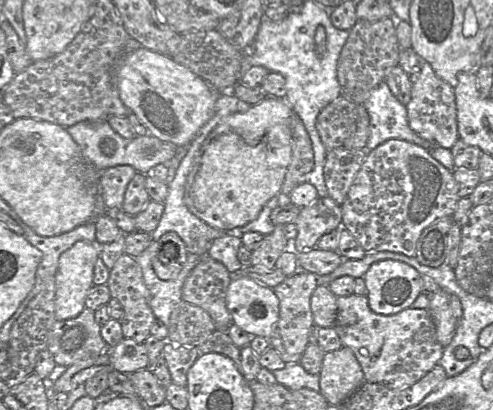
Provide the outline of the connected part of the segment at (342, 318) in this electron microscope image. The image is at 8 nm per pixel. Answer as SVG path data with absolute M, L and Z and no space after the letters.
M366 296L337 297L337 315L334 329L344 347L355 355L363 371L365 381L381 384L390 389L402 389L419 381L441 359L444 347L438 342L435 325L428 309L406 308L394 315L374 313Z

